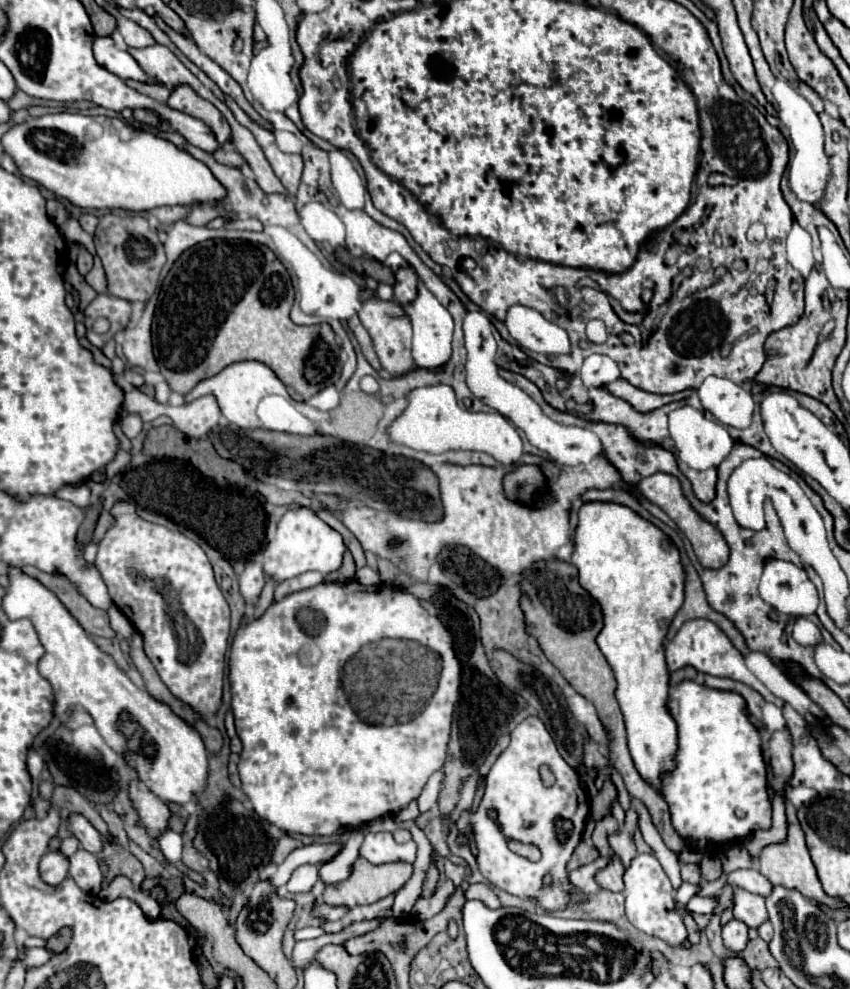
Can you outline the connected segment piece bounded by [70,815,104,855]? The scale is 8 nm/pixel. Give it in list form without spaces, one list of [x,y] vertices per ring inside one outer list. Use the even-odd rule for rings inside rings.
[[[70,815],[70,833],[80,841],[80,847],[98,855],[104,849],[100,833],[82,817],[82,815]]]

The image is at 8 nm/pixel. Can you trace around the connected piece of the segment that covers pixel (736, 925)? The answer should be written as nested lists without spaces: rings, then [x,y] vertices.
[[[738,919],[728,921],[724,925],[724,929],[722,929],[722,939],[724,939],[724,945],[730,951],[734,951],[734,953],[742,951],[746,947],[746,943],[748,943],[748,927],[746,927],[746,923],[738,921]]]

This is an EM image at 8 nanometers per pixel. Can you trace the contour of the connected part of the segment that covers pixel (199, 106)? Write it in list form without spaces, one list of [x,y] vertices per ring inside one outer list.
[[[178,85],[168,97],[168,107],[176,111],[184,111],[190,117],[196,117],[204,121],[214,135],[218,137],[220,143],[230,139],[230,127],[224,119],[224,115],[206,99],[202,99],[190,85]]]

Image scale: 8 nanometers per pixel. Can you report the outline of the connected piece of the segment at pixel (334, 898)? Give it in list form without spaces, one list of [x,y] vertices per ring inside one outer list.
[[[358,857],[352,869],[352,875],[336,885],[328,885],[324,889],[324,901],[328,905],[346,905],[346,907],[356,907],[356,905],[370,905],[376,903],[378,899],[400,891],[404,887],[404,883],[410,879],[412,875],[412,865],[406,861],[392,861],[392,863],[384,863],[384,865],[372,865],[370,861],[366,861],[364,857]]]

